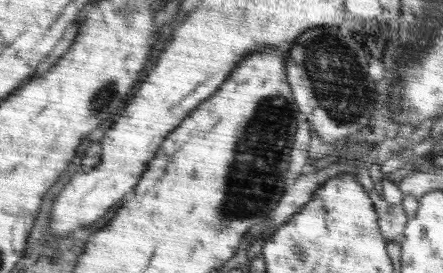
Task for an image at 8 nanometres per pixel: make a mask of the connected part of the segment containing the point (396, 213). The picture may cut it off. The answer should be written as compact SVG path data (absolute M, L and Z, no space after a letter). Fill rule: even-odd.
M375 190L370 191L368 194L374 203L379 218L379 229L382 237L387 242L397 242L398 236L402 234L408 221L403 206L387 202Z

